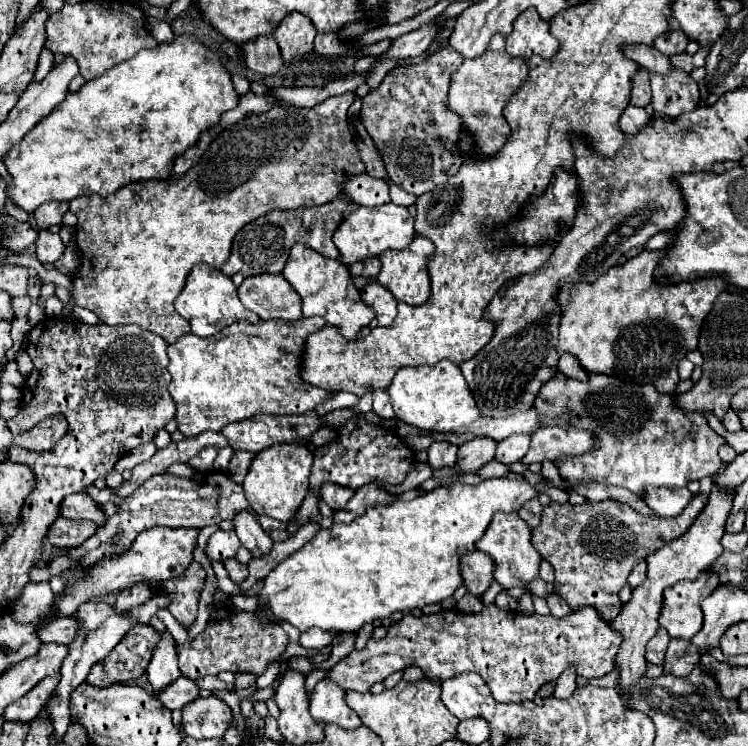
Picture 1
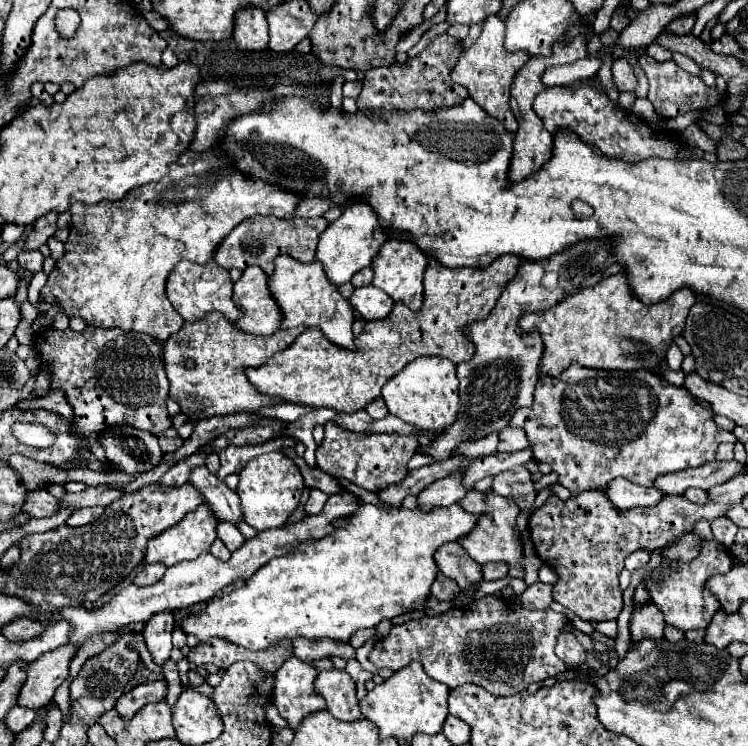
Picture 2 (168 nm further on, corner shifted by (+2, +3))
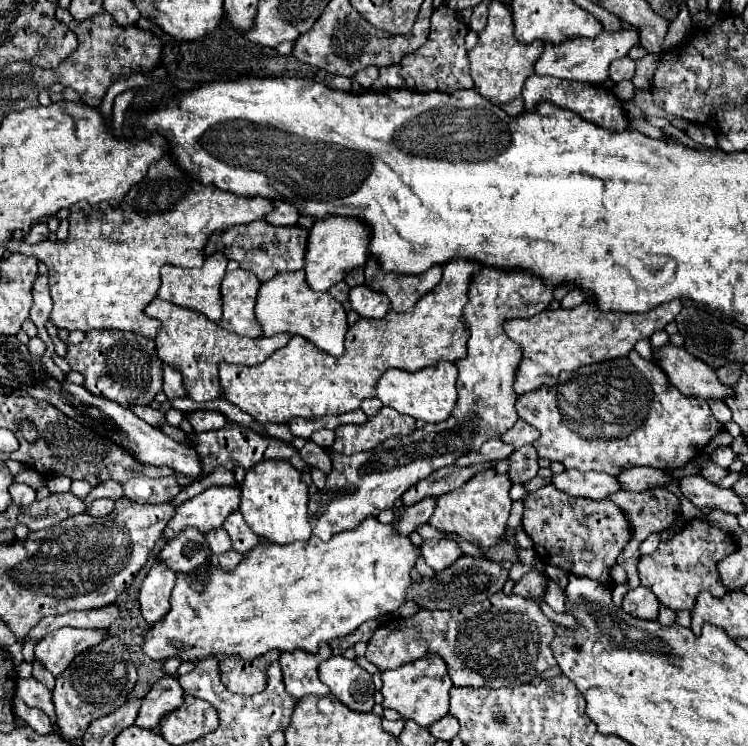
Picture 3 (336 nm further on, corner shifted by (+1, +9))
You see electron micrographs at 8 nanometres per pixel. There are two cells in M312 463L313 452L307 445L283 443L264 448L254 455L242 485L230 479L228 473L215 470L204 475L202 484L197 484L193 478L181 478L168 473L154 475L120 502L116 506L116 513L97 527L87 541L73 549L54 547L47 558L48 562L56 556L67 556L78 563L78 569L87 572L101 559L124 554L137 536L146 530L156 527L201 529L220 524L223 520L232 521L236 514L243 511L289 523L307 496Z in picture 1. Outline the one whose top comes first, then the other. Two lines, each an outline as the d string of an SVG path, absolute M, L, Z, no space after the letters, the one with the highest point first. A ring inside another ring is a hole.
M276 444L255 454L242 483L246 500L255 515L269 516L283 523L292 521L307 496L312 463L313 452L302 444Z
M213 470L204 476L205 480L202 484L197 484L193 478L181 478L180 476L168 473L152 476L147 482L141 483L136 490L133 490L131 496L120 502L116 506L116 513L107 518L107 521L102 526L97 527L96 532L87 541L84 541L82 545L76 546L73 549L57 549L54 547L49 558L47 558L48 562L51 562L56 556L67 556L78 563L78 569L80 568L84 572L87 572L91 567L96 566L101 559L113 558L115 555L124 554L124 551L132 546L137 536L146 530L156 527L201 529L205 526L220 524L223 520L232 521L232 518L236 514L243 511L255 514L250 504L248 504L248 500L246 500L243 486L236 484L236 482L230 479L228 473Z

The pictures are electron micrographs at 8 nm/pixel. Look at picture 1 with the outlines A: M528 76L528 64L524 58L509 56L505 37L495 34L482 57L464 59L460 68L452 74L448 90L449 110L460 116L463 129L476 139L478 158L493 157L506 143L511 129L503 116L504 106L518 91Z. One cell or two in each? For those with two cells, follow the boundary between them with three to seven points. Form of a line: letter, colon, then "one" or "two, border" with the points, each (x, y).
A: one

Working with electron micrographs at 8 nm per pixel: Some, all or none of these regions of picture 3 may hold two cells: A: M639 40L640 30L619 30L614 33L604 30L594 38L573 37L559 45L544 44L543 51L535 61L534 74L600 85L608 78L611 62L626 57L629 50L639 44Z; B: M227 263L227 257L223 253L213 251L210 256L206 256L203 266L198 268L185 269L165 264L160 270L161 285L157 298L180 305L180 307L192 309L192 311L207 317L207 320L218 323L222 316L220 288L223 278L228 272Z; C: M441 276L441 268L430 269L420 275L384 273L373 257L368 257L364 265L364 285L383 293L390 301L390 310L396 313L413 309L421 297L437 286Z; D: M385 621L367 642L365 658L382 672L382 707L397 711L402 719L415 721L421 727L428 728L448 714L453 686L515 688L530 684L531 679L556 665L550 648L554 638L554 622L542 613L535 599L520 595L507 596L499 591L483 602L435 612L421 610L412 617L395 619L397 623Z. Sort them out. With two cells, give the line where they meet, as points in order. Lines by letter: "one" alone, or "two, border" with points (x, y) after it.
A: one
B: one
C: one
D: two, border (382, 672), (432, 651), (444, 661), (454, 685)

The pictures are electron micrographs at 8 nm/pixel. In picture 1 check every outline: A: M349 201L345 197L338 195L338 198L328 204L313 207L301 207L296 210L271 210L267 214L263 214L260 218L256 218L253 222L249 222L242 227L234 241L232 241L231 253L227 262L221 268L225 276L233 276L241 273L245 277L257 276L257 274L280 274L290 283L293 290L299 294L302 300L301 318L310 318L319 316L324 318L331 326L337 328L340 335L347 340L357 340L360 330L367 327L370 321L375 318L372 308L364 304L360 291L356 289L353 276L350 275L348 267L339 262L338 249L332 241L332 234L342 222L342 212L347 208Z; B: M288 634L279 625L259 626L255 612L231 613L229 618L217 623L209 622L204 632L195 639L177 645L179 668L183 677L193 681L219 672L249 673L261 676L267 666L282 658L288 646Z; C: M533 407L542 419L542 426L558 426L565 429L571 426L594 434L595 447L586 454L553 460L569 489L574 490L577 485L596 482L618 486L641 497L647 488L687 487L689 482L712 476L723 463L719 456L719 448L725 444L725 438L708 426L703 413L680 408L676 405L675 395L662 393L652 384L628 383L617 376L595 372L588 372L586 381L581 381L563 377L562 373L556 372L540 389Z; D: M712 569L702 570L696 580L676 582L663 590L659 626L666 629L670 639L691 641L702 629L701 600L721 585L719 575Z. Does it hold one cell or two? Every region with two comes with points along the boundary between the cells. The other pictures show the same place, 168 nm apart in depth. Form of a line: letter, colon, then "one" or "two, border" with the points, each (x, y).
A: two, border (338, 261), (324, 256), (308, 245), (296, 243), (287, 253), (282, 272)
B: one
C: one
D: one

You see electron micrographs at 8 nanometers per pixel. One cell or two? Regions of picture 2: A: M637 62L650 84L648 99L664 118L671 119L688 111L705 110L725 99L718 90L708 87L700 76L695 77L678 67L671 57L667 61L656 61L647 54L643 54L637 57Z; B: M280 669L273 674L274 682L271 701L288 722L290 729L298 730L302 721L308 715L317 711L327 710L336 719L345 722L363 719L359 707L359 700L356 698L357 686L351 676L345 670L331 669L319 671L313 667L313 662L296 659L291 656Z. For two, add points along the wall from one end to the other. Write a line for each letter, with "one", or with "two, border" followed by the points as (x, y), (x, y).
A: one
B: two, border (318, 672), (313, 681), (313, 688), (324, 699), (327, 709)

